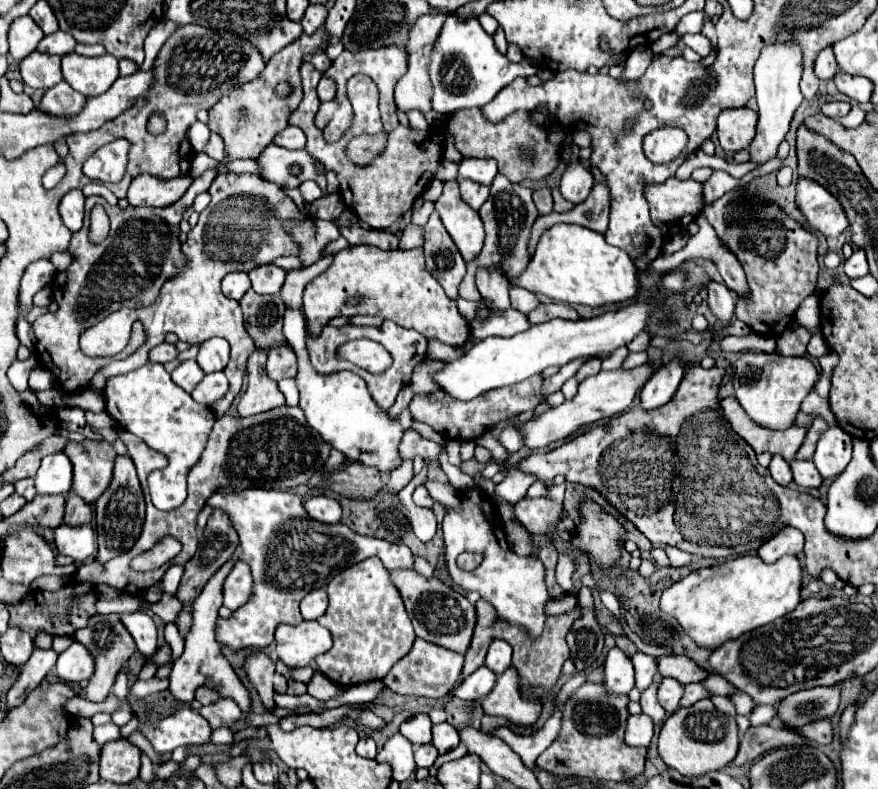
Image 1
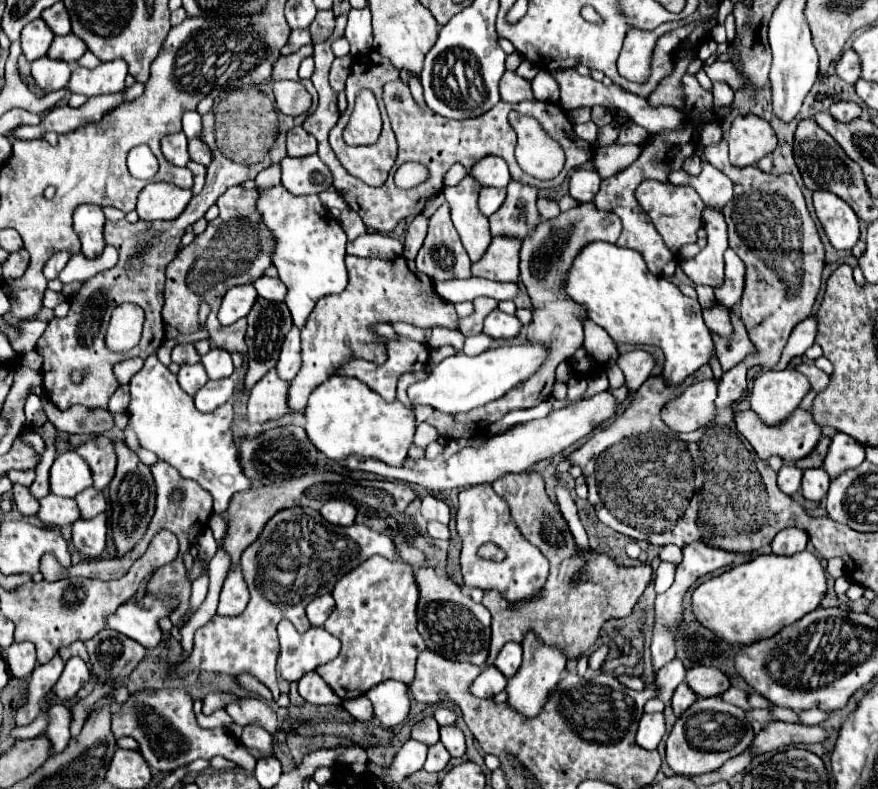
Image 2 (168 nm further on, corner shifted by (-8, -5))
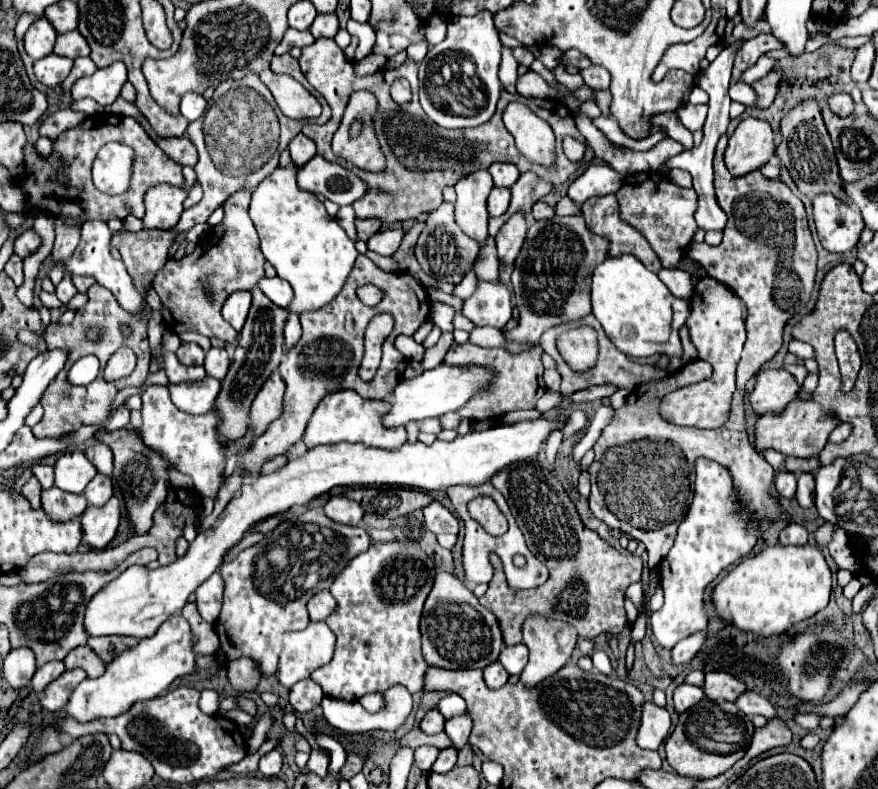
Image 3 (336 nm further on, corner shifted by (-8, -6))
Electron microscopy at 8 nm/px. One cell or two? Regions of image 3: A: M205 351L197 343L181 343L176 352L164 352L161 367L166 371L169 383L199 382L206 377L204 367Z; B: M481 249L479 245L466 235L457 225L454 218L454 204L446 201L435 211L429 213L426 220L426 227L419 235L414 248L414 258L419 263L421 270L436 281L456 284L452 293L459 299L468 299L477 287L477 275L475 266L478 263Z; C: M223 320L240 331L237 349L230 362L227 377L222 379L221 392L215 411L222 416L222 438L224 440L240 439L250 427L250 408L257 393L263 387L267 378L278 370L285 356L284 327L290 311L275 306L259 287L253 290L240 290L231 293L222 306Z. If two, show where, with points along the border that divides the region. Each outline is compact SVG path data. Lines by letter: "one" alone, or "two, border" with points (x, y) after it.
A: two, border (176, 352), (176, 357), (184, 364), (201, 366)
B: two, border (478, 258), (467, 271), (457, 284)
C: two, border (250, 290), (250, 307), (240, 331)

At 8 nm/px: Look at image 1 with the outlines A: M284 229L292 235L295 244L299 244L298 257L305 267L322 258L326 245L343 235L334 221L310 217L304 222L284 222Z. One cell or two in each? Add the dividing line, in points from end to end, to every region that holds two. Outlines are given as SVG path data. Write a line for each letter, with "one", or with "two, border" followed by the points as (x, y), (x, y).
A: one

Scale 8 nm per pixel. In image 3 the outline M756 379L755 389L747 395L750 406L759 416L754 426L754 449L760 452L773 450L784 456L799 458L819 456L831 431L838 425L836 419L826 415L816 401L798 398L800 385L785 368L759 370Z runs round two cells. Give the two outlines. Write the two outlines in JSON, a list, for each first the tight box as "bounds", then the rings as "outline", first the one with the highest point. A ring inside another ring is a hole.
[{"bounds":[747,368,800,416],"outline":[[[785,368],[759,370],[756,379],[747,399],[758,416],[782,413],[800,393],[800,385]]]},{"bounds":[754,398,838,458],"outline":[[[799,398],[791,401],[782,413],[760,415],[756,422],[754,449],[760,452],[773,450],[784,456],[799,458],[819,456],[820,451],[828,443],[831,431],[838,425],[836,419],[826,415],[819,403]]]}]

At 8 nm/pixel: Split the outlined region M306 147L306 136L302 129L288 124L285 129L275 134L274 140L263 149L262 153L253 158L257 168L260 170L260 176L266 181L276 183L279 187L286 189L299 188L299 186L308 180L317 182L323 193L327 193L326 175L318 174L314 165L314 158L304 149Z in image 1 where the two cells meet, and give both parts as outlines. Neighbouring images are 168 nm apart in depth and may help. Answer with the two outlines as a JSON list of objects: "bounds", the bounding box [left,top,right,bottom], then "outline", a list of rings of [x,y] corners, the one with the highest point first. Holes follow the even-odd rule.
[{"bounds":[272,124,306,150],"outline":[[[288,124],[285,129],[275,134],[275,138],[272,142],[278,147],[284,147],[285,149],[291,150],[300,150],[306,147],[306,136],[302,129]]]},{"bounds":[253,142,327,194],"outline":[[[271,142],[253,161],[263,179],[276,183],[285,191],[299,188],[304,181],[311,179],[319,184],[324,194],[327,193],[326,175],[316,172],[314,158],[306,149],[285,149]]]}]

